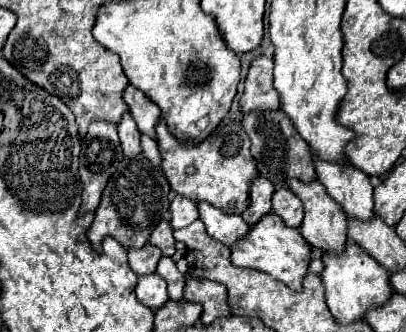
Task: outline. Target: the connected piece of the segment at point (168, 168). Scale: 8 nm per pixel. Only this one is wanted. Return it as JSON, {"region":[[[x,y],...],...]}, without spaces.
{"region":[[[160,119],[156,125],[156,139],[162,157],[162,171],[170,181],[170,187],[180,193],[170,203],[170,223],[174,229],[182,229],[198,219],[198,201],[208,201],[226,213],[242,213],[248,207],[248,185],[258,171],[254,159],[250,157],[250,139],[238,123],[220,125],[206,137],[206,141],[190,143],[178,141],[174,135],[170,135],[166,121]]]}

